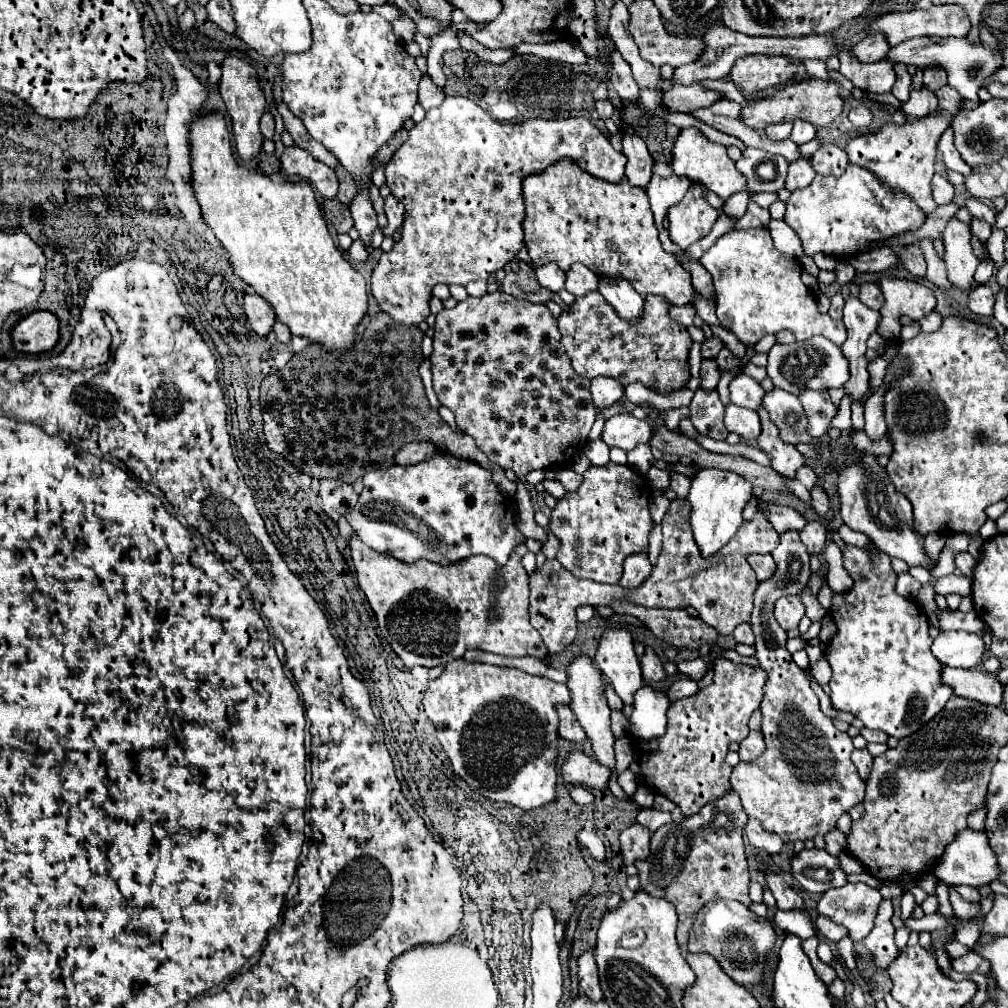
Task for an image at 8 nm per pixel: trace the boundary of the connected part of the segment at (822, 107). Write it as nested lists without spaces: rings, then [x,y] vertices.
[[[812,79],[812,81],[792,85],[792,87],[784,87],[774,97],[762,99],[762,101],[758,101],[754,105],[750,103],[748,107],[744,107],[740,111],[740,119],[744,121],[744,125],[748,125],[752,129],[764,129],[766,125],[780,123],[780,121],[794,121],[794,119],[808,121],[808,123],[812,123],[816,127],[826,127],[840,113],[842,113],[842,97],[838,95],[836,83],[826,83],[826,81]]]

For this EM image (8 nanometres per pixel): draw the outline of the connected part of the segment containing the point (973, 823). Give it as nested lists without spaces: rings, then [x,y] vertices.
[[[986,803],[980,809],[974,809],[968,815],[968,827],[972,827],[972,829],[984,829],[984,821],[986,821]]]

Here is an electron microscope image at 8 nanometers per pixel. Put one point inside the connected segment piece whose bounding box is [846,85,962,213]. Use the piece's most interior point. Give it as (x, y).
(902, 158)

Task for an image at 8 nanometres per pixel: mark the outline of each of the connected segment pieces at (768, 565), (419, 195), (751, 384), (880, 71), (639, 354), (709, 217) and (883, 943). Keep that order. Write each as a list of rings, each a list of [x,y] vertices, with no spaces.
[[[750,555],[748,563],[756,571],[758,581],[768,581],[768,577],[776,573],[776,561],[772,559],[772,555]]]
[[[446,97],[444,103],[436,109],[430,109],[426,113],[426,117],[416,123],[410,131],[408,131],[408,139],[400,145],[400,149],[392,155],[390,163],[386,165],[386,183],[392,191],[392,195],[404,203],[406,211],[404,211],[404,223],[402,223],[402,233],[400,233],[400,241],[394,243],[394,247],[390,251],[384,251],[380,255],[380,261],[378,265],[374,267],[372,271],[372,295],[378,303],[378,307],[388,313],[396,325],[418,325],[418,323],[424,323],[426,317],[430,315],[430,297],[432,297],[432,289],[434,285],[438,283],[444,283],[444,285],[466,285],[470,281],[478,281],[478,279],[488,279],[494,271],[502,269],[508,261],[512,261],[518,253],[518,249],[522,247],[522,219],[524,219],[524,201],[522,201],[522,177],[524,175],[532,175],[532,173],[542,173],[546,167],[550,167],[552,163],[556,163],[560,157],[570,157],[574,159],[580,169],[588,171],[590,175],[598,177],[598,179],[604,179],[604,181],[620,181],[620,177],[624,177],[624,165],[626,165],[626,157],[616,151],[612,147],[612,143],[608,141],[608,137],[596,127],[592,125],[588,119],[584,117],[572,117],[572,119],[556,119],[556,121],[548,121],[548,119],[528,119],[524,123],[498,123],[494,121],[482,107],[478,107],[472,99],[466,99],[466,97]]]
[[[736,375],[730,383],[730,401],[734,405],[740,407],[750,407],[750,409],[758,409],[758,405],[762,403],[764,397],[764,389],[760,387],[760,383],[748,375]]]
[[[840,51],[840,73],[852,81],[854,87],[860,87],[870,93],[890,93],[896,81],[896,73],[892,63],[876,61],[876,63],[858,63],[850,51]]]
[[[598,291],[578,297],[562,311],[556,319],[562,333],[560,345],[566,349],[566,355],[572,359],[572,367],[582,377],[592,379],[606,375],[622,385],[638,381],[648,389],[656,385],[656,393],[660,395],[670,395],[686,387],[690,379],[688,351],[692,345],[688,329],[668,315],[672,305],[668,305],[662,297],[646,297],[644,303],[640,321],[620,321],[612,305],[608,305]]]
[[[692,185],[686,197],[668,209],[670,239],[680,249],[686,249],[700,237],[710,233],[718,215],[720,213],[704,201],[700,185]]]
[[[882,901],[874,929],[864,939],[864,945],[874,955],[874,963],[878,967],[888,967],[898,957],[898,949],[894,945],[894,925],[890,923],[890,917],[892,917],[892,901]]]

